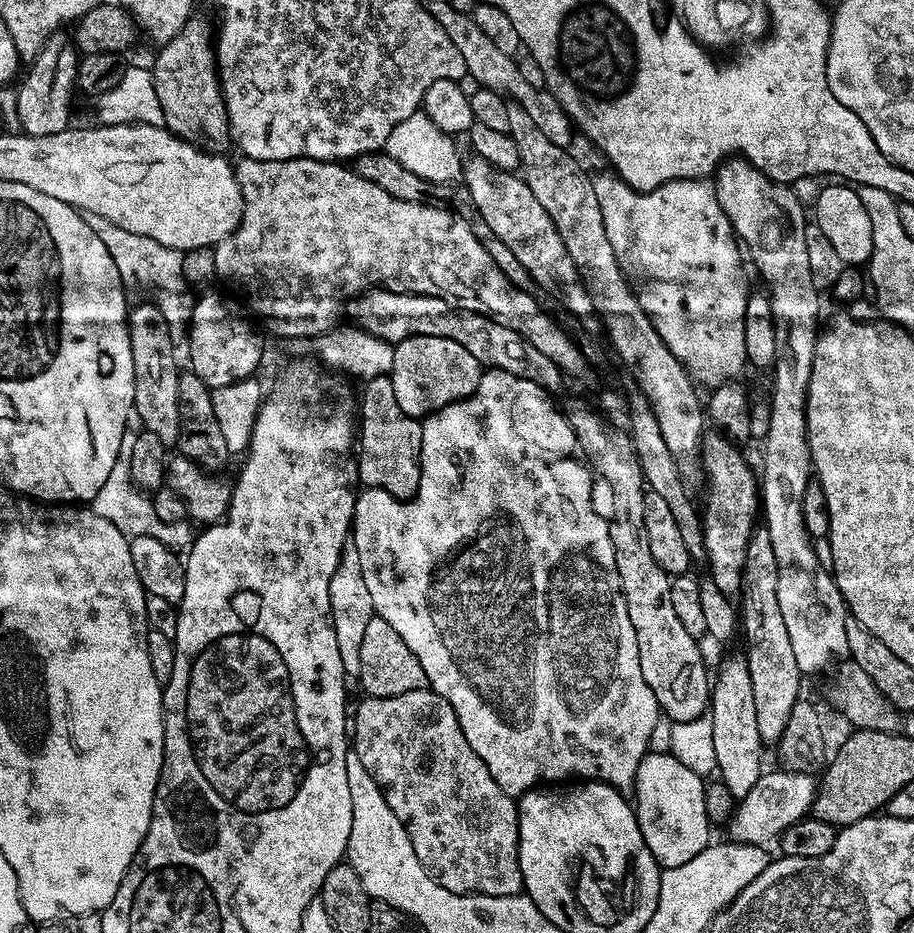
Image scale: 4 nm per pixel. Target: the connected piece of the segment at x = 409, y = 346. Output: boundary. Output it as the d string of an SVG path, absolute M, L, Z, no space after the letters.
M411 336L394 346L394 364L389 376L398 406L404 414L422 420L438 409L470 396L477 389L484 367L470 350L448 338Z

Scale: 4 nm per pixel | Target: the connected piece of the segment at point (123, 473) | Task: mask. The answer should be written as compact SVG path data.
M132 428L125 429L122 443L119 447L119 456L114 462L110 478L106 478L106 482L102 482L102 490L98 490L98 494L90 501L90 507L93 512L98 513L102 518L106 518L106 522L114 522L114 526L118 526L118 530L122 530L124 536L129 538L133 536L149 536L150 538L158 538L158 542L162 542L170 549L187 550L192 547L194 539L194 531L192 532L191 528L193 525L188 520L162 522L162 518L158 518L158 514L154 514L154 506L151 499L133 485L132 462L134 445L139 436L139 433L133 430Z

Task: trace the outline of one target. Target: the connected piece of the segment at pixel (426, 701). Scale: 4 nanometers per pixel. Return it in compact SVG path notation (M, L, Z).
M431 687L419 688L418 690L412 690L410 694L400 694L390 698L365 695L363 699L364 701L357 706L356 712L354 708L354 750L358 754L362 766L366 766L366 770L372 775L374 782L378 782L390 810L394 810L398 822L404 824L406 834L410 834L414 854L418 854L418 862L422 862L422 866L426 869L428 875L436 877L436 881L442 886L446 886L446 890L451 892L462 892L477 896L521 895L524 879L520 873L520 863L518 862L517 801L502 791L498 782L494 782L494 778L488 767L482 762L482 758L478 754L474 754L474 750L470 750L470 742L466 742L466 734L454 714L450 702L446 702L446 698L442 698L432 691Z

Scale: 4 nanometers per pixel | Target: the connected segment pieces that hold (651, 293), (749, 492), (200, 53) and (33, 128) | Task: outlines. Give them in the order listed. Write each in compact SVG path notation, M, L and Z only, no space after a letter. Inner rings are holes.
M615 171L595 173L592 176L592 185L594 186L594 195L598 197L598 206L602 210L602 222L606 226L606 238L610 238L610 246L625 261L628 260L645 276L648 281L644 284L644 292L639 293L640 304L644 311L652 318L652 325L658 330L662 342L678 358L678 362L684 364L684 369L688 371L689 376L697 385L719 386L725 382L736 378L743 368L746 368L748 355L746 354L746 334L744 333L744 317L748 314L748 280L744 277L744 264L740 261L740 248L738 237L732 230L732 223L728 220L728 215L722 210L722 206L716 201L716 190L711 183L704 180L671 180L669 184L663 184L654 189L653 192L635 192L625 180L620 179Z
M709 435L702 444L704 471L707 478L706 487L708 486L708 505L702 508L704 550L706 561L708 560L709 566L712 567L711 583L716 584L720 592L732 598L735 597L735 592L737 595L741 591L744 582L744 564L748 561L748 541L752 539L753 531L757 527L758 476L757 473L756 476L752 473L751 466L744 461L744 456L736 449L739 447L735 443L729 442L723 435L715 435Z
M190 19L184 29L157 52L160 53L150 64L150 71L158 102L162 102L163 127L193 142L227 141L228 115L224 109L224 95L220 92L214 40L210 32L208 36L203 22Z
M60 34L49 36L48 43L31 61L32 69L24 81L19 81L16 93L15 119L20 120L23 135L49 136L65 131L69 127L68 103L72 100L72 84L78 80L78 52L75 47L64 48Z

